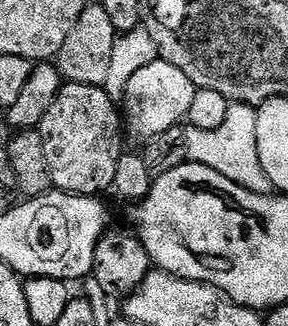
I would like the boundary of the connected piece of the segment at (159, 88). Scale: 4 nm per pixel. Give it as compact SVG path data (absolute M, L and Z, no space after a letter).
M146 61L127 81L123 90L125 100L119 103L119 111L123 116L123 127L138 145L144 145L156 135L172 132L177 118L188 114L195 88L191 81L185 77L170 63L160 61Z

